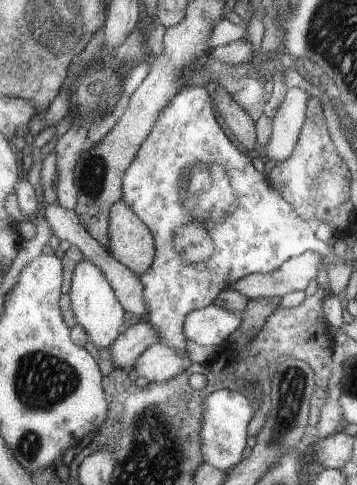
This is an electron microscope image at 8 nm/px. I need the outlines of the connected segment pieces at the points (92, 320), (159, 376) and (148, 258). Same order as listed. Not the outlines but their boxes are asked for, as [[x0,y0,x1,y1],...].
[[70,257,128,350],[135,342,189,383],[109,200,155,276]]

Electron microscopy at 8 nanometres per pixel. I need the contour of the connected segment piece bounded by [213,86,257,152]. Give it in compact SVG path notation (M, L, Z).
M218 86L213 94L215 106L220 110L222 122L230 133L234 135L238 145L245 151L250 152L257 147L255 135L256 123L230 95L224 86Z

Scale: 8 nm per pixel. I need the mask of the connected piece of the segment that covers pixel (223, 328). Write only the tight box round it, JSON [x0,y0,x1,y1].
[183,304,241,346]

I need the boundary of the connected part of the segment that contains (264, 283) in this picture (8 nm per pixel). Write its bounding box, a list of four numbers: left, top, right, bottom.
[232,250,326,299]

